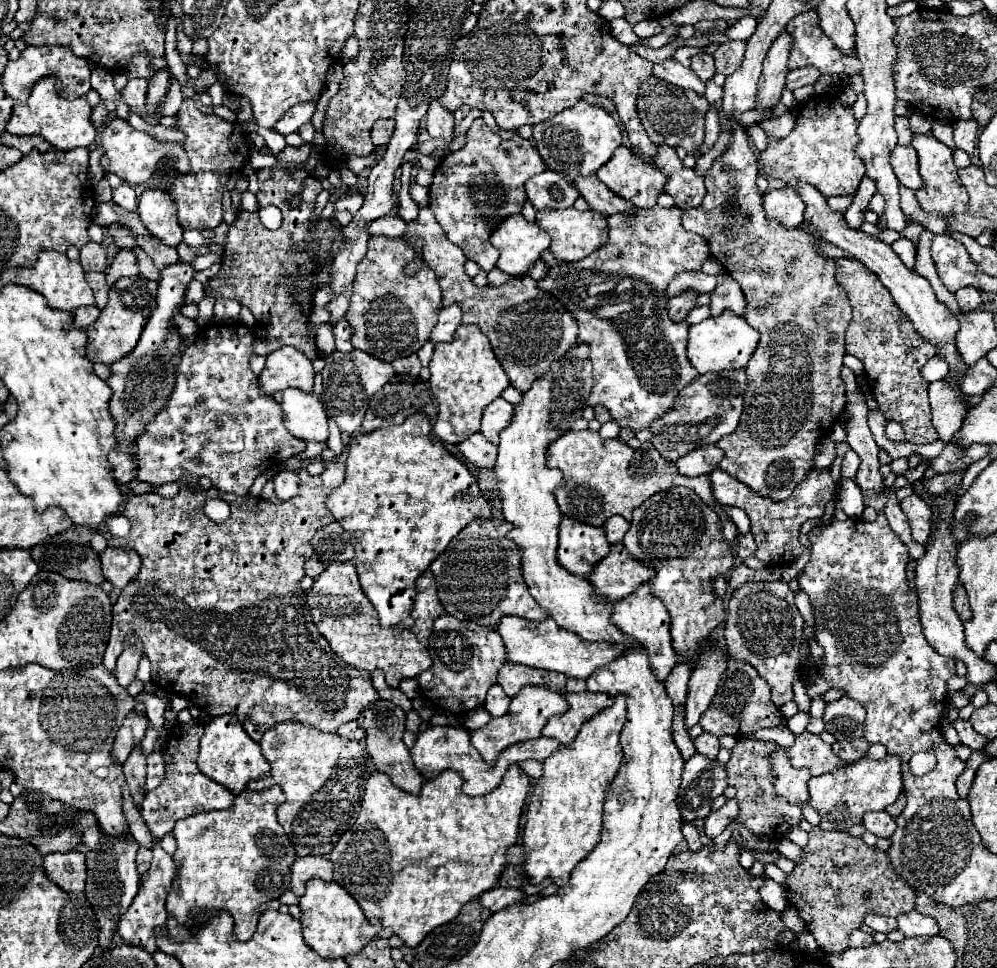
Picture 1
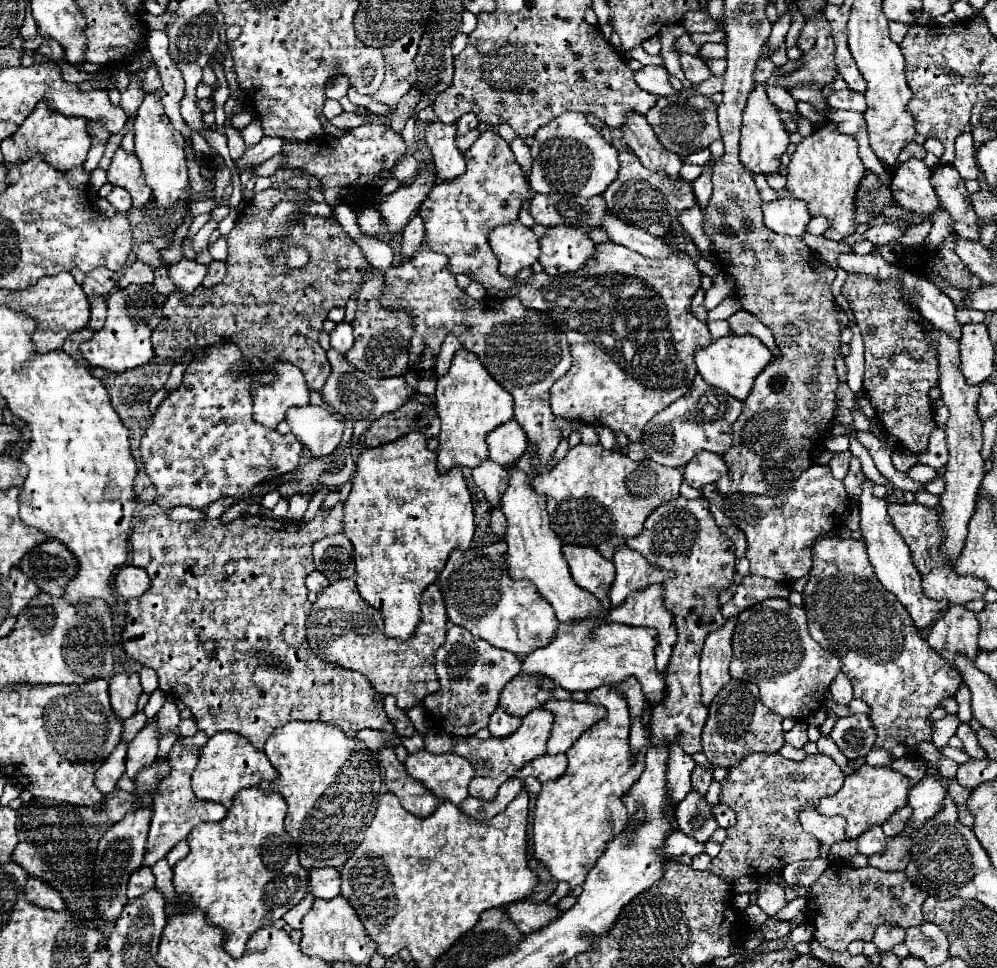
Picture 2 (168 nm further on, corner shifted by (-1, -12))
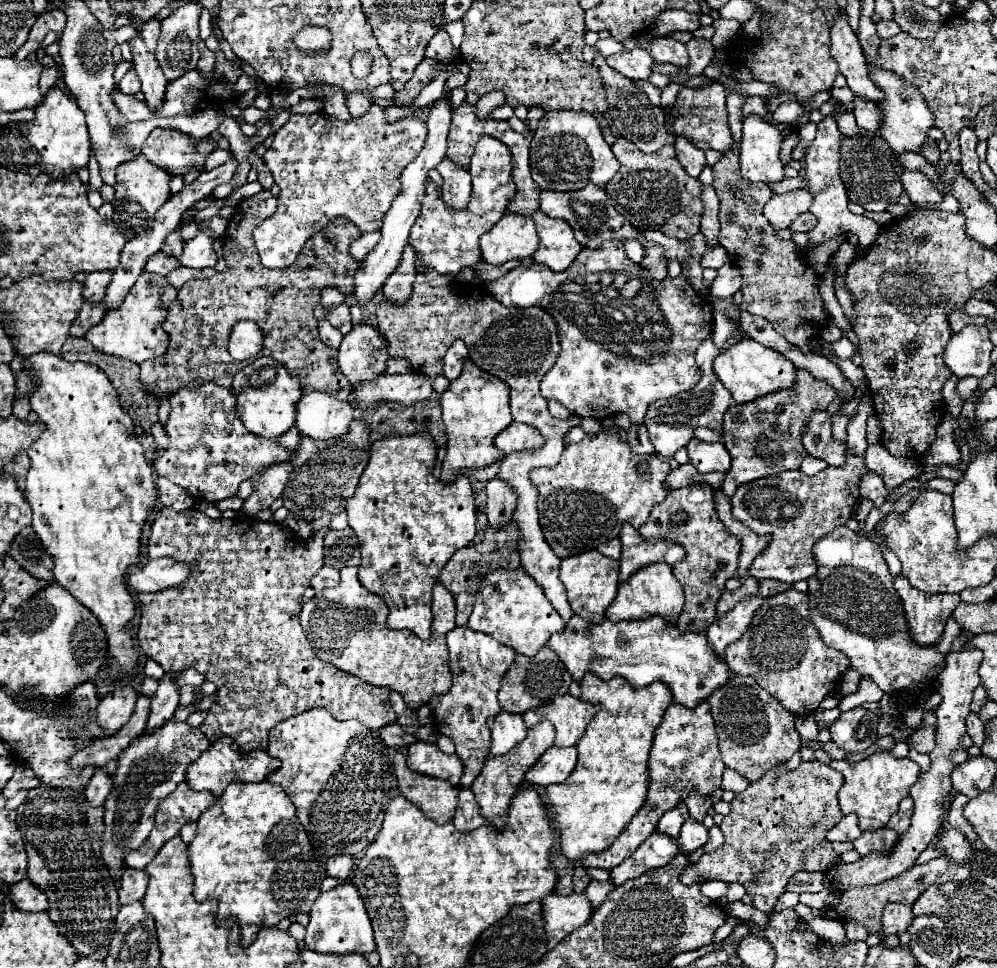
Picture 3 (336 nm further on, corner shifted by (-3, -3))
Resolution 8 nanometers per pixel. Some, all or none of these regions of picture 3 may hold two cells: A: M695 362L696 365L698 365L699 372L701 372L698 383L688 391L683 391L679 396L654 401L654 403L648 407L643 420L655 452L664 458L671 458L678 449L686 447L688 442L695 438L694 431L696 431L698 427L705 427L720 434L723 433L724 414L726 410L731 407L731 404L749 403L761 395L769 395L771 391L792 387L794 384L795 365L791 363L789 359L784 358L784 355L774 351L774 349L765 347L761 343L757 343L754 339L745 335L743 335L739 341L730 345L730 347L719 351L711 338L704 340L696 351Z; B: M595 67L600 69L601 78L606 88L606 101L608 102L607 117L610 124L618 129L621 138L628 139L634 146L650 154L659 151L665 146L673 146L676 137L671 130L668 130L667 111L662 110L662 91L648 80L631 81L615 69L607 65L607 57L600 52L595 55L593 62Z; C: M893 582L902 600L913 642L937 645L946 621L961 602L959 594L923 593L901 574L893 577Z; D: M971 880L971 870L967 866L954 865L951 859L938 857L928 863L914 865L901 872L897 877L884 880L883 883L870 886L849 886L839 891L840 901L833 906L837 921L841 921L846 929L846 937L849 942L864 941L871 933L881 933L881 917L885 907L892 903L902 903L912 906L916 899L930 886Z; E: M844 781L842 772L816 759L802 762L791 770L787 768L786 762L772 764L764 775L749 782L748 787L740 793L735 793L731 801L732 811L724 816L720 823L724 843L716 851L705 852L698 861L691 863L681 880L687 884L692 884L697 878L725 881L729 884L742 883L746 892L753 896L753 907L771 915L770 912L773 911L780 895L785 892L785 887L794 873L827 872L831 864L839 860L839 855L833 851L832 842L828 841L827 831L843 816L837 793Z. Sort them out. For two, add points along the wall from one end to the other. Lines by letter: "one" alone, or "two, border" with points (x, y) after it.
A: two, border (718, 351), (713, 357), (712, 368), (734, 402)
B: two, border (632, 82), (654, 105), (660, 106)
C: one
D: two, border (844, 924), (849, 921), (859, 923), (869, 933)
E: one

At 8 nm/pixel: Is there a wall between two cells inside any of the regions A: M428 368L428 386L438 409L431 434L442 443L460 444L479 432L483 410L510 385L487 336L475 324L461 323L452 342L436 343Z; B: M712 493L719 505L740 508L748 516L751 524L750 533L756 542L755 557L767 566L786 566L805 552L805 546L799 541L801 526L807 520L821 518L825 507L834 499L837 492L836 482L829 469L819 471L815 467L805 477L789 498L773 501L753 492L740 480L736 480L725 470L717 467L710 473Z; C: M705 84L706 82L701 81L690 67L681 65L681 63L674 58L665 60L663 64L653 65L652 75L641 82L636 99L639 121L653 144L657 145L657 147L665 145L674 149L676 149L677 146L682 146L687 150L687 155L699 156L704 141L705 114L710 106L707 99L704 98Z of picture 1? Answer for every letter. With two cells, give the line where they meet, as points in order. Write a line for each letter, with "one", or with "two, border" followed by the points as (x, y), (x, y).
A: one
B: one
C: two, border (651, 75), (655, 75), (685, 89), (693, 89), (703, 97)

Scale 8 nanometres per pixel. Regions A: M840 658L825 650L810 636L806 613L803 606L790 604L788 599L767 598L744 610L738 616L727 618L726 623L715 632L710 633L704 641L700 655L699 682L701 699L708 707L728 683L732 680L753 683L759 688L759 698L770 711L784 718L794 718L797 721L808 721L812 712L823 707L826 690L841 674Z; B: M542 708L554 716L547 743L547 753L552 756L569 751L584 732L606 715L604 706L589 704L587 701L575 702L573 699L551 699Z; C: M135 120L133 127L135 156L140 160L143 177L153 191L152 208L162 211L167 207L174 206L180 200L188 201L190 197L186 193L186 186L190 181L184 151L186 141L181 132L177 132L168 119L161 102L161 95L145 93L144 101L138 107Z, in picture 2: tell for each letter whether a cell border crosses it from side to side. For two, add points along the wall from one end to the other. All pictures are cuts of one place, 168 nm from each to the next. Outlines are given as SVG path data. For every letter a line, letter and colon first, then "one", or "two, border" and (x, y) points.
A: two, border (735, 617), (736, 623), (730, 643), (732, 655), (728, 665), (728, 673), (732, 679)
B: one
C: one

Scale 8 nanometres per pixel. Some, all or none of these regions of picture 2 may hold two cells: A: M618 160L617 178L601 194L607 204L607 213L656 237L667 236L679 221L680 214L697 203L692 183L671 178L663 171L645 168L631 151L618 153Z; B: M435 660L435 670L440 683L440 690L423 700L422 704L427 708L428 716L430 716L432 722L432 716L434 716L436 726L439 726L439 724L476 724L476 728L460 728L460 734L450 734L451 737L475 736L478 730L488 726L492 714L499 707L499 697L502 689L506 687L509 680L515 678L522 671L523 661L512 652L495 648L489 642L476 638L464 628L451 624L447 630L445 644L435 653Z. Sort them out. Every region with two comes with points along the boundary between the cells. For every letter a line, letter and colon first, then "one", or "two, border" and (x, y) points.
A: one
B: one

